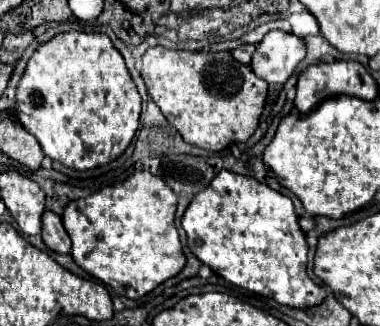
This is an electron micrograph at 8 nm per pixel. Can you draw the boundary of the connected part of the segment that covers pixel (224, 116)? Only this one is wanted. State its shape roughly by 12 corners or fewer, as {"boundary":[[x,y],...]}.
{"boundary":[[152,46],[140,74],[188,144],[258,126],[268,84],[230,52]]}

